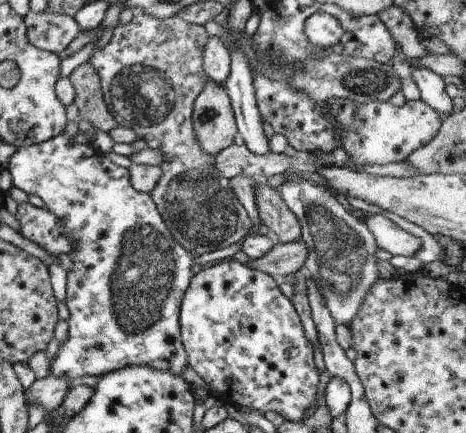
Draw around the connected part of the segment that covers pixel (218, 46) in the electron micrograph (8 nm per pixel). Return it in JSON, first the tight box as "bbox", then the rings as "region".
{"bbox":[203,36,231,86],"region":[[[210,36],[207,40],[203,50],[203,68],[209,80],[225,86],[231,74],[231,58],[225,44],[217,36]]]}

